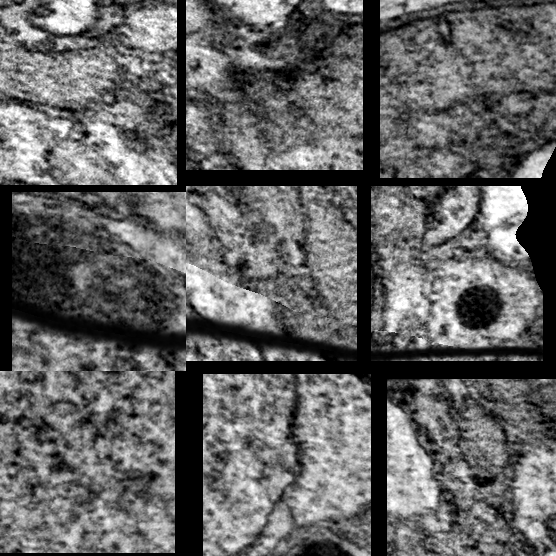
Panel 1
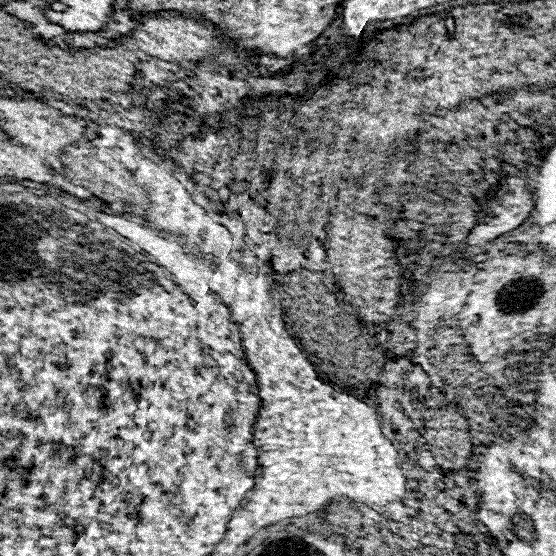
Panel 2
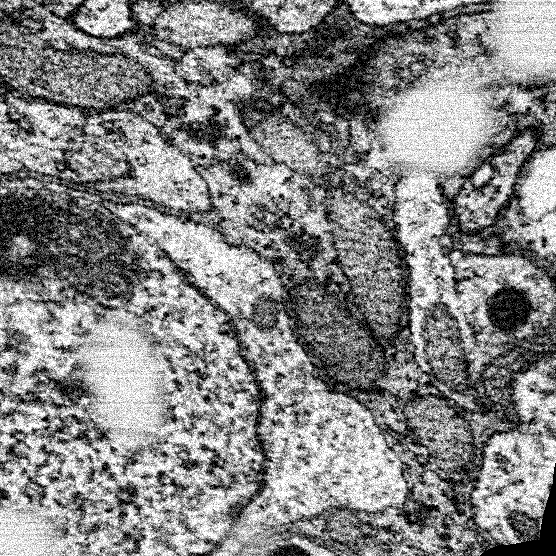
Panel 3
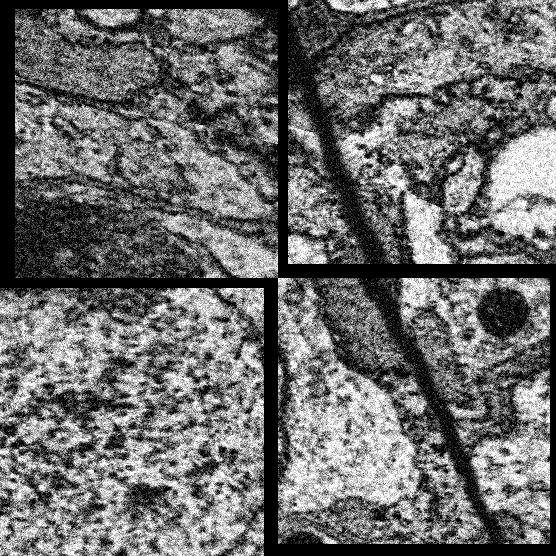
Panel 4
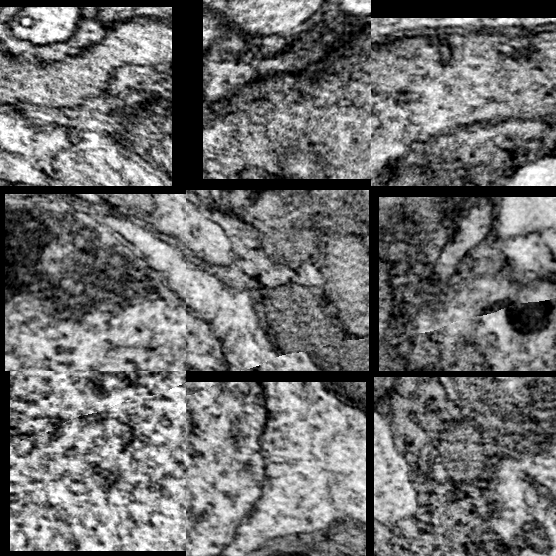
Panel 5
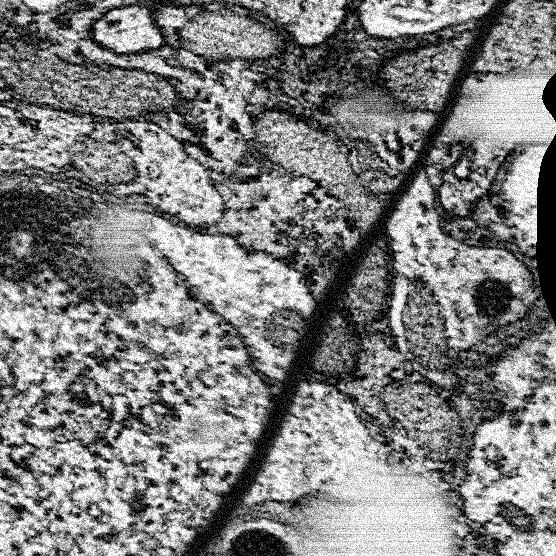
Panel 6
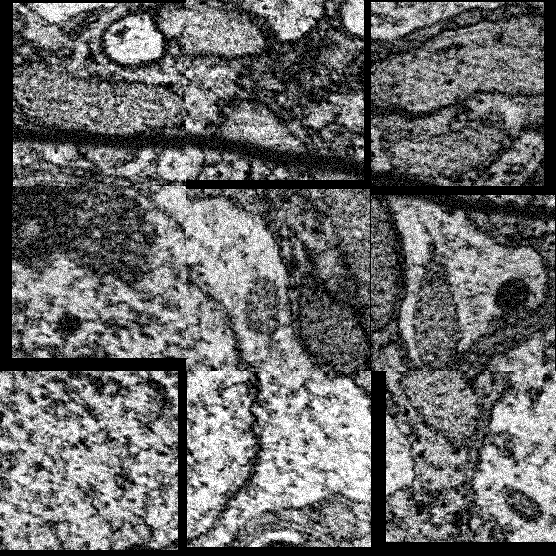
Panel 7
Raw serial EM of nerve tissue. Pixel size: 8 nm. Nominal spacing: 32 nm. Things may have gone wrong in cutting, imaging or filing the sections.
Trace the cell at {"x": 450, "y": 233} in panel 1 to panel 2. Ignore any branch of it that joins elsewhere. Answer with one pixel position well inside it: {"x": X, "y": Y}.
{"x": 512, "y": 205}

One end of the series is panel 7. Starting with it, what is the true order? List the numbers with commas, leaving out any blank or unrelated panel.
7, 6, 3, 4, 1, 2, 5

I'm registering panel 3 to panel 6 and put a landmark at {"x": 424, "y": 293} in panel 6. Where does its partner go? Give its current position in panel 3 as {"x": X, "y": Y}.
{"x": 440, "y": 306}

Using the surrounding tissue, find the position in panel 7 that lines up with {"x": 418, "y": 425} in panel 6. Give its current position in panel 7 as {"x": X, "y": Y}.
{"x": 440, "y": 412}

